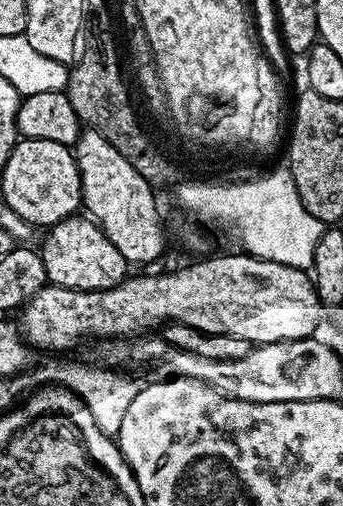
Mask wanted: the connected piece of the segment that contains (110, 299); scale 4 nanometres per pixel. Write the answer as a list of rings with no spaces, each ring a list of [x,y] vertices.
[[[235,252],[236,254],[220,254],[217,258],[204,258],[201,262],[196,262],[193,266],[184,266],[181,270],[176,270],[173,274],[148,274],[145,278],[135,278],[129,276],[123,282],[119,282],[113,290],[71,290],[70,288],[62,288],[45,284],[35,296],[19,311],[18,329],[25,342],[29,347],[40,350],[52,350],[48,352],[60,352],[56,350],[68,350],[71,346],[76,346],[80,342],[80,338],[108,338],[107,340],[131,340],[137,336],[147,335],[157,326],[163,327],[169,322],[177,322],[178,324],[186,324],[190,328],[198,328],[203,334],[225,334],[226,336],[234,336],[238,340],[246,340],[253,344],[263,344],[265,342],[297,342],[303,338],[311,339],[312,334],[316,330],[316,325],[320,322],[320,310],[322,311],[322,303],[318,295],[316,295],[316,283],[305,271],[298,268],[290,268],[286,264],[274,264],[270,260],[262,260],[254,258],[251,254],[243,252]]]

